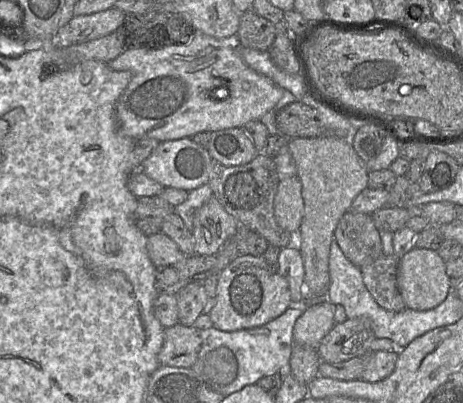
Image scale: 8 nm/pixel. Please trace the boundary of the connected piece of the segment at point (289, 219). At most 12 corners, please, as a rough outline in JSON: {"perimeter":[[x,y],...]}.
{"perimeter":[[298,176],[279,179],[278,225],[298,233],[304,202]]}

